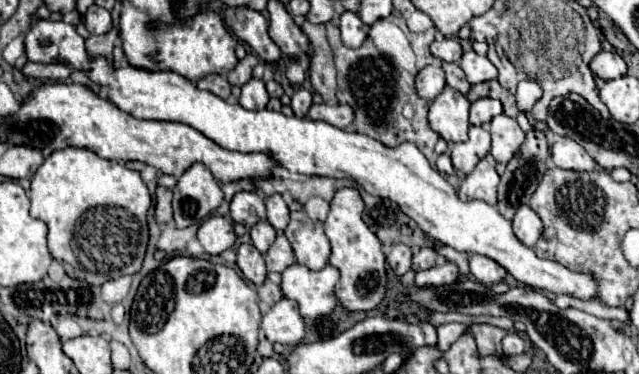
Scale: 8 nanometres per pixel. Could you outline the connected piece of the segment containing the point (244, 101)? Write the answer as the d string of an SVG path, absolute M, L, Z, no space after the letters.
M250 79L246 85L242 85L242 93L240 93L240 99L238 103L244 107L244 109L264 109L266 103L268 103L268 93L266 93L266 87L264 87L264 81L260 79Z

